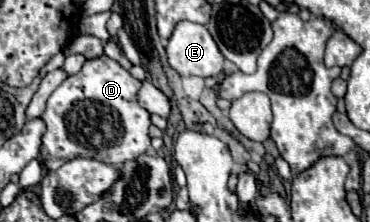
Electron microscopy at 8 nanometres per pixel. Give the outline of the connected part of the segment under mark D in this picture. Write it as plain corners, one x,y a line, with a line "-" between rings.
98,56
92,60
86,60
82,70
78,74
68,76
48,98
46,110
42,114
42,120
46,124
46,132
42,138
42,150
40,150
40,162
46,166
46,170
56,170
64,162
74,158
94,158
112,166
122,166
126,160
134,160
140,154
148,152
150,148
150,114
138,104
136,92
138,92
140,80
132,78
116,60
108,56

